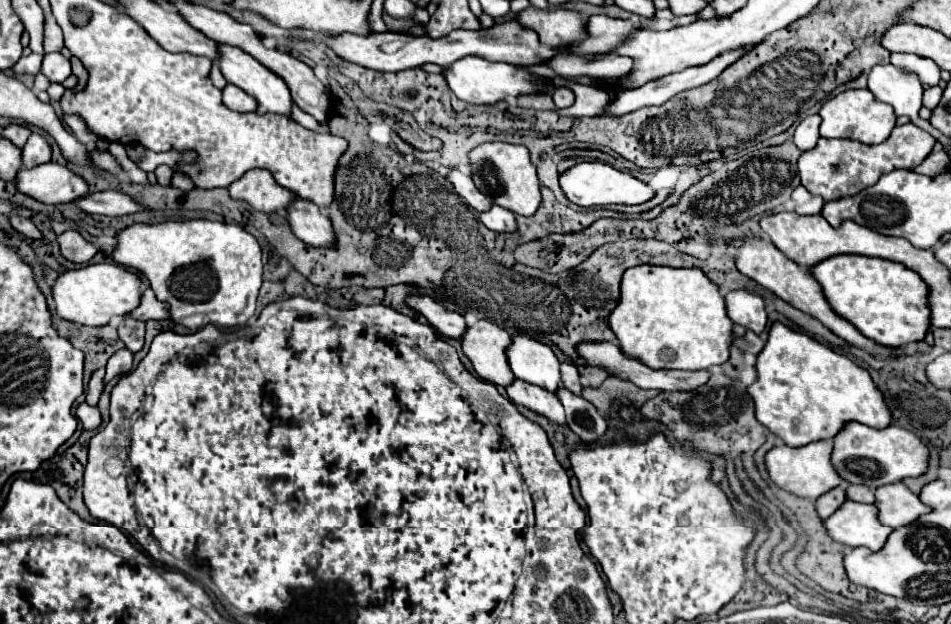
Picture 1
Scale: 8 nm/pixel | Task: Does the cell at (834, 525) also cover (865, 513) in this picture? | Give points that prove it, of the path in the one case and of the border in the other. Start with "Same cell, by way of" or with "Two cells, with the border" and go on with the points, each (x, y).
Same cell, by way of (849, 515)

